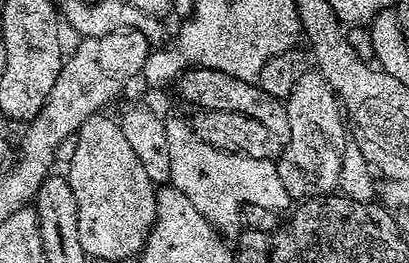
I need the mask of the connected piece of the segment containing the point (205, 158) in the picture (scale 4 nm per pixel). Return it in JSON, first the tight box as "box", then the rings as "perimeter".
{"box":[164,117,277,234],"perimeter":[[[168,117],[164,122],[166,127],[166,143],[170,143],[170,185],[182,191],[190,202],[194,203],[195,210],[204,215],[210,224],[221,234],[235,234],[241,228],[244,208],[250,204],[265,204],[271,202],[271,189],[277,188],[275,164],[262,159],[247,157],[241,153],[227,153],[221,149],[210,147],[202,139],[198,139],[196,130],[187,120],[180,117]]]}

